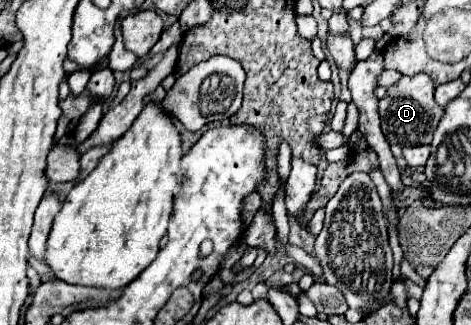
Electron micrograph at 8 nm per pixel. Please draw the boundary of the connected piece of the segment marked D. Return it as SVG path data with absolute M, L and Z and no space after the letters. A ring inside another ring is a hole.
M417 73L413 77L401 77L393 87L389 87L389 95L379 101L381 129L389 143L397 143L401 147L431 143L433 133L443 117L443 109L435 103L433 93L435 83L425 73Z

